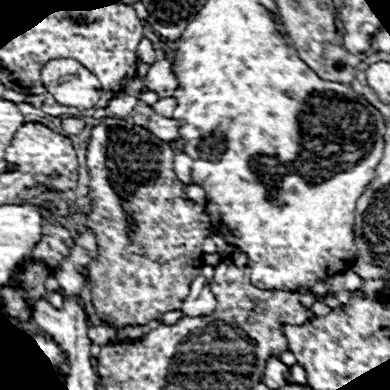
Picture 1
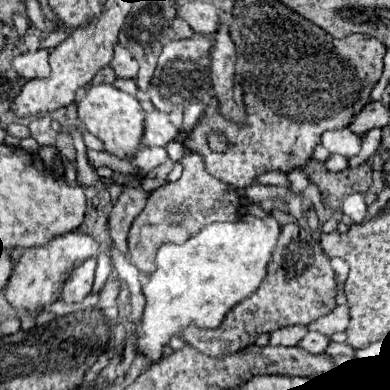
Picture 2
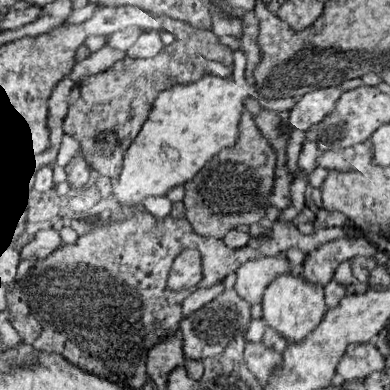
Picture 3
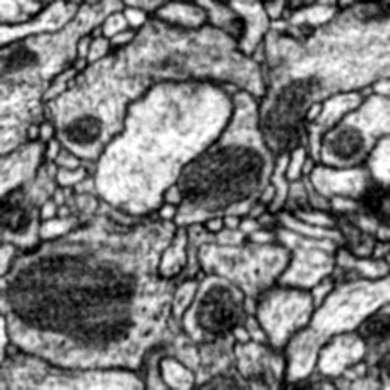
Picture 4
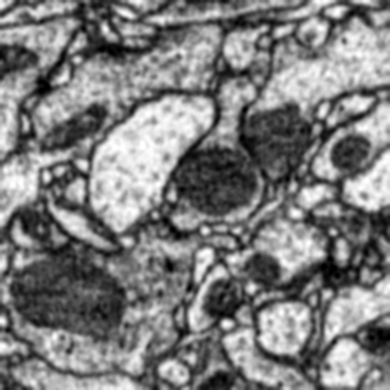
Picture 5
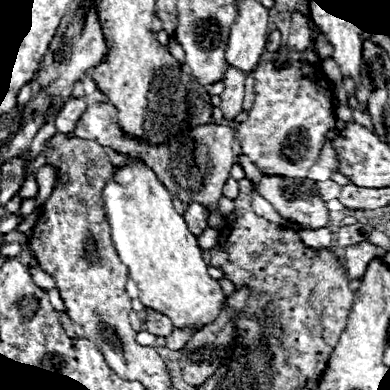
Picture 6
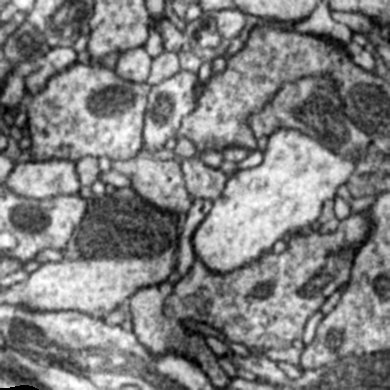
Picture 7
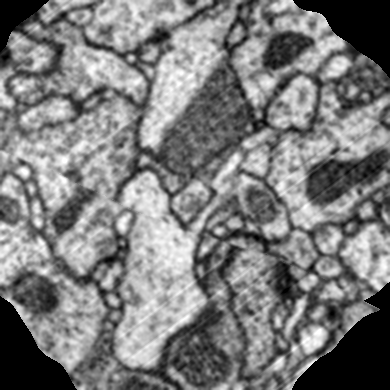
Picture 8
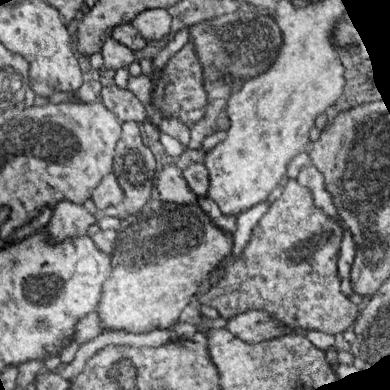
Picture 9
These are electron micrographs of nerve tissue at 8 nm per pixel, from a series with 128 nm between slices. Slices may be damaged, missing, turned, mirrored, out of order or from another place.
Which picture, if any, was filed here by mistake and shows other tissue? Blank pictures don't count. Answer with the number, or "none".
1

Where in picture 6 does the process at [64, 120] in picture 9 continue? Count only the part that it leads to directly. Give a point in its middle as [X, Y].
[294, 104]

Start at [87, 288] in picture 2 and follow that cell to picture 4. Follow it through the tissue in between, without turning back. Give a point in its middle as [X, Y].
[340, 105]

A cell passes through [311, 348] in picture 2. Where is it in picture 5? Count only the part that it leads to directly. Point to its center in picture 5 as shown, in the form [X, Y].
[127, 29]

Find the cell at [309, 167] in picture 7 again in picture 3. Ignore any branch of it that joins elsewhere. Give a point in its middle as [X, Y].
[183, 127]

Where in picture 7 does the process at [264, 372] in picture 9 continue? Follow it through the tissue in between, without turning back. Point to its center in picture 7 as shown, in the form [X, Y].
[162, 335]

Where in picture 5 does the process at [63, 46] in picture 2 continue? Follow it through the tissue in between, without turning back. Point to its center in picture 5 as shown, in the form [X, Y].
[356, 306]

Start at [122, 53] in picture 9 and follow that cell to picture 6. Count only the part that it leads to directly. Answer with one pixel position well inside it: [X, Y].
[356, 196]

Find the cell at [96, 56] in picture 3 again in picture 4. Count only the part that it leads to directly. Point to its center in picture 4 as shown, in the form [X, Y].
[100, 47]

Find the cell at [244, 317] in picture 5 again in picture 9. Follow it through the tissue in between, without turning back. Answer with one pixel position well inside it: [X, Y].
[125, 105]

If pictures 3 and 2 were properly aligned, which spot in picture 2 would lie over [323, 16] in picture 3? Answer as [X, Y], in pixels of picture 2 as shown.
[70, 389]

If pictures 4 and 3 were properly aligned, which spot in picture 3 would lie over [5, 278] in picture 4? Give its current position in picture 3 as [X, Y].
[20, 279]

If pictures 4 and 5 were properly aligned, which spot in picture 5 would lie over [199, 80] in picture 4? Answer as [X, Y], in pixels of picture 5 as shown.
[201, 77]

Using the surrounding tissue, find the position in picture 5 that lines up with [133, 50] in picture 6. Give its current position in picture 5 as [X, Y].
[316, 90]

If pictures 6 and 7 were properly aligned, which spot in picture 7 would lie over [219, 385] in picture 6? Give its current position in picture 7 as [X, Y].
[371, 130]

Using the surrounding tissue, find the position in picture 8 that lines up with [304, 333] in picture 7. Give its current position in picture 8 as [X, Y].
[28, 193]

